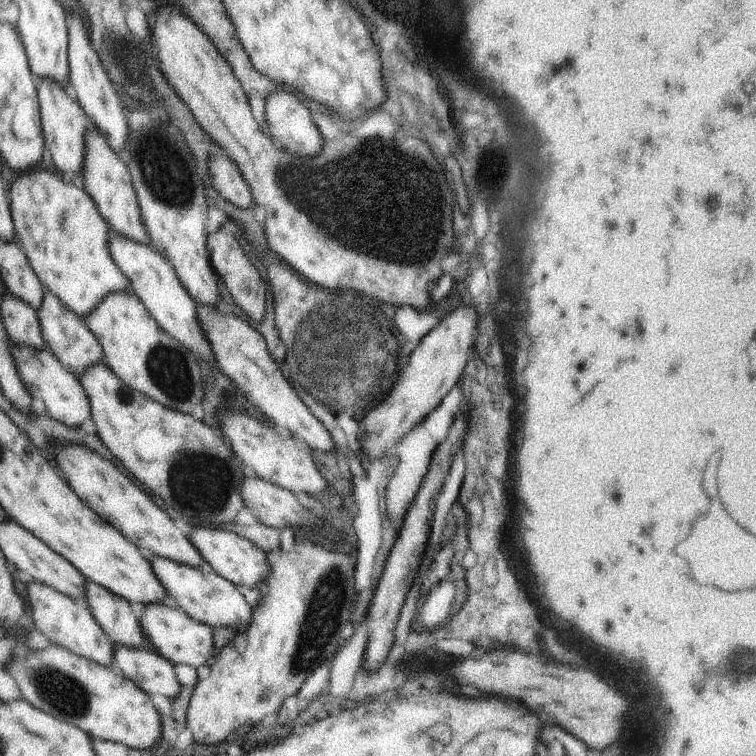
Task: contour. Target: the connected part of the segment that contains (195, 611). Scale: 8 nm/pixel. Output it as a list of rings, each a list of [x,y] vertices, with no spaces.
[[[153,556],[153,560],[148,562],[160,584],[166,588],[166,596],[172,597],[179,609],[184,610],[190,618],[212,628],[232,627],[235,632],[250,626],[252,607],[246,602],[246,598],[236,590],[235,584],[218,576],[210,568],[201,570],[200,566],[194,568],[160,556]]]

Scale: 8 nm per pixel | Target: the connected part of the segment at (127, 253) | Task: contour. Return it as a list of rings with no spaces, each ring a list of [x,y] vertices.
[[[108,228],[108,248],[114,264],[120,268],[122,274],[130,280],[132,292],[142,301],[152,318],[166,330],[172,338],[180,341],[189,351],[198,356],[198,360],[204,360],[208,365],[214,366],[214,352],[212,346],[198,322],[196,303],[186,292],[186,287],[180,282],[175,268],[159,252],[156,252],[152,244],[140,244],[126,236],[120,236],[112,228]]]

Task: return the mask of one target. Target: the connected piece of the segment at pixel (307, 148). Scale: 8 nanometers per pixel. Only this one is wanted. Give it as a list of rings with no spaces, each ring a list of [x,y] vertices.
[[[282,88],[266,98],[265,113],[271,140],[290,155],[296,154],[300,158],[318,156],[324,148],[324,138],[314,124],[310,110],[304,106],[298,93],[291,89]]]

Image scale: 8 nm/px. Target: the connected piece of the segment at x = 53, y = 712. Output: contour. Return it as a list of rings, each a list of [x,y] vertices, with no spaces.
[[[54,643],[50,647],[40,650],[29,648],[23,651],[23,649],[15,648],[13,652],[10,652],[6,670],[15,680],[26,702],[70,726],[84,730],[88,736],[122,743],[135,750],[149,750],[152,746],[156,746],[162,738],[160,713],[156,710],[156,706],[150,700],[147,692],[140,690],[124,675],[116,674],[110,667],[76,656],[58,644]]]

